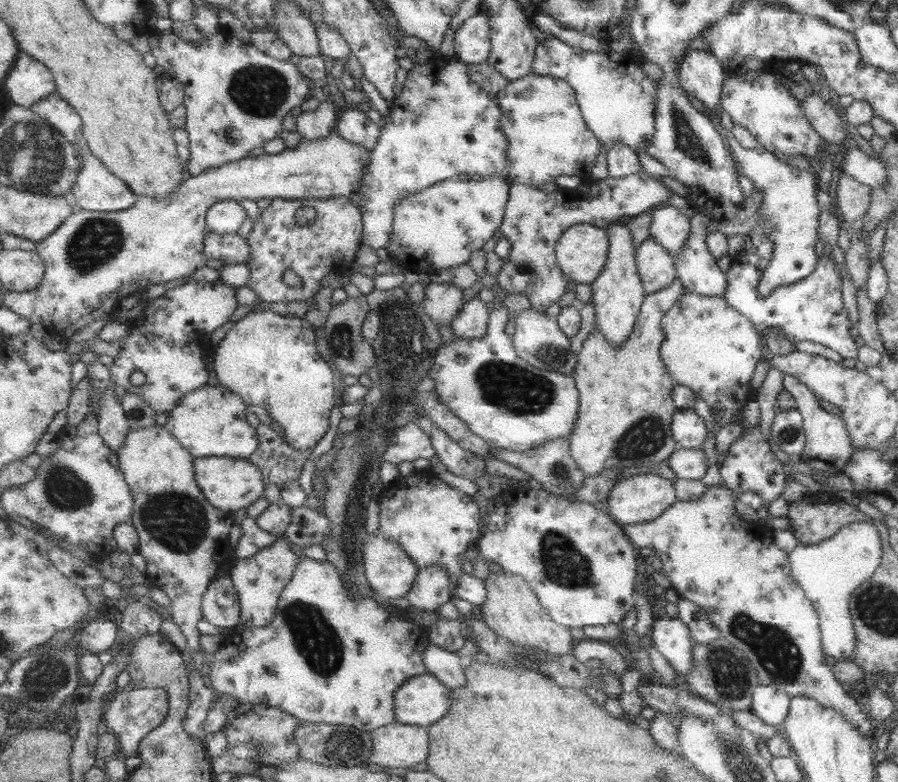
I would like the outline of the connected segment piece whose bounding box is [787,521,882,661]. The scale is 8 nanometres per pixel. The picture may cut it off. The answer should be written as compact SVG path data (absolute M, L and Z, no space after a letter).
M860 521L843 526L834 536L818 544L799 544L787 553L790 575L816 608L823 652L828 657L838 661L854 660L856 630L849 614L849 601L857 587L866 583L880 565L881 546L882 539L877 528L872 523Z

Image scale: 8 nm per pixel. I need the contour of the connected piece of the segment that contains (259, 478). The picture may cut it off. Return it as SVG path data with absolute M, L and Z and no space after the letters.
M197 457L197 480L210 502L227 513L234 514L252 506L266 492L265 475L261 467L248 458Z

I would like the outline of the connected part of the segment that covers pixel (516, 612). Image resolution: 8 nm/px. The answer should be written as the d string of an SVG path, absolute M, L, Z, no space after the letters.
M503 569L500 572L491 572L489 576L486 582L490 597L487 604L479 611L498 634L526 649L538 649L556 657L575 655L578 642L574 640L572 630L569 626L554 621L553 616L537 596L537 592L530 587L530 583L521 578L520 574L510 574Z

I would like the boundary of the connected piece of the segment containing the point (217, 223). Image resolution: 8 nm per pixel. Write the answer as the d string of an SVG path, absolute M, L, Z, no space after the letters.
M228 199L218 202L209 210L206 220L211 232L217 234L237 234L245 232L251 225L248 210L238 199Z

